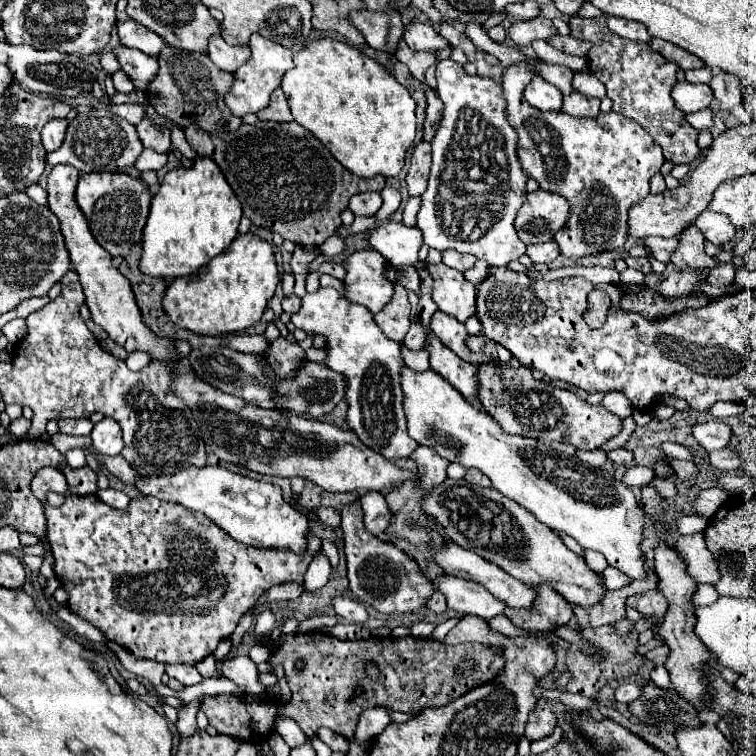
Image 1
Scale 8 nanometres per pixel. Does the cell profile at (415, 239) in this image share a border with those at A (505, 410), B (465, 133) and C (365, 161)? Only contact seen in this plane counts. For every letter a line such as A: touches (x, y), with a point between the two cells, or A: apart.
A: apart
B: touches (421, 233)
C: apart

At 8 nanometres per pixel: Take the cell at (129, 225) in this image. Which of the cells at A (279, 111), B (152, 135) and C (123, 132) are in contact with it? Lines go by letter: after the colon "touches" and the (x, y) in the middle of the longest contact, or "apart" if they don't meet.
A: apart
B: apart
C: touches (99, 171)

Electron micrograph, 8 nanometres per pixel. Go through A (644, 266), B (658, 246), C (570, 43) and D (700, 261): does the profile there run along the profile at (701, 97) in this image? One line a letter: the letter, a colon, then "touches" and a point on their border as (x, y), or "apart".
A: apart
B: apart
C: apart
D: apart

